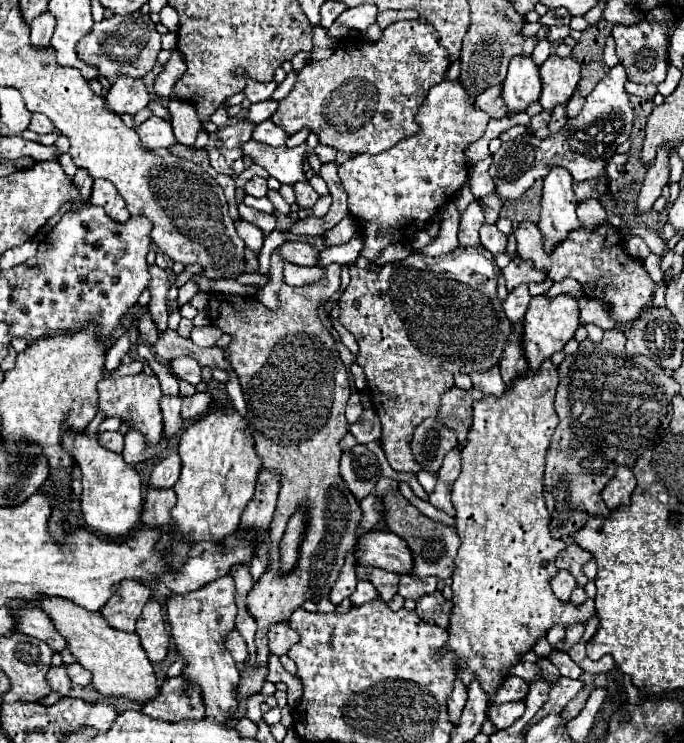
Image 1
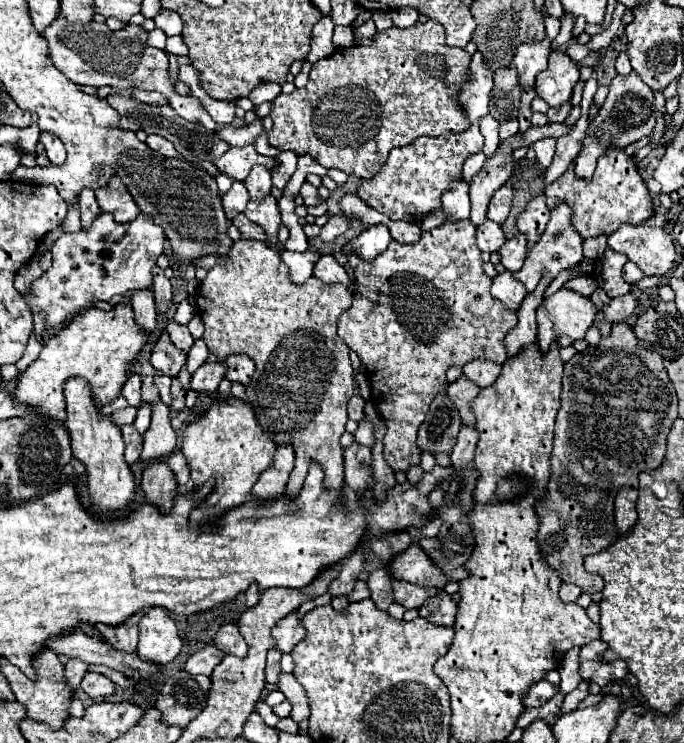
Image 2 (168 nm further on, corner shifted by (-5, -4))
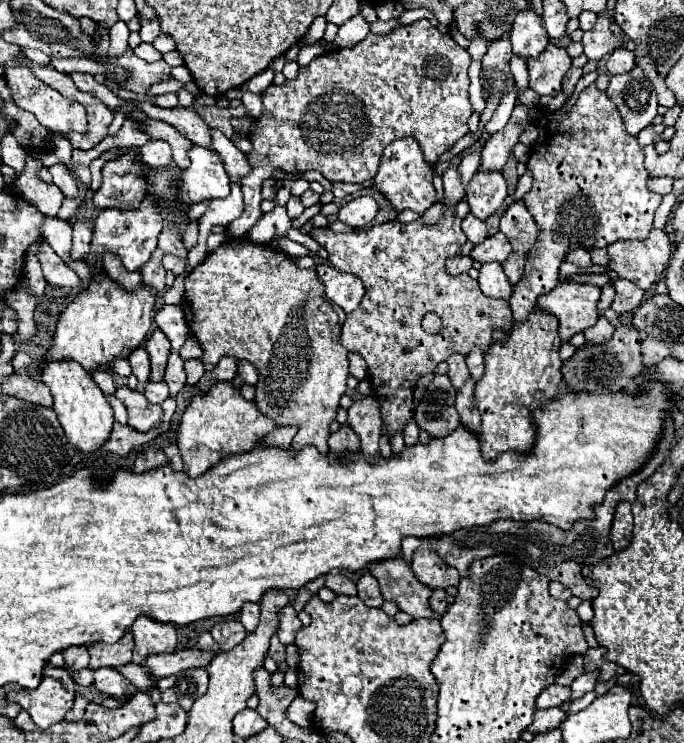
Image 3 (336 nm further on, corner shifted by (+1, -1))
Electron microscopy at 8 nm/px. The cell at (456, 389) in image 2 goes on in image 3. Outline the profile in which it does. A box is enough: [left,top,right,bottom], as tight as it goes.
[448,355,470,391]

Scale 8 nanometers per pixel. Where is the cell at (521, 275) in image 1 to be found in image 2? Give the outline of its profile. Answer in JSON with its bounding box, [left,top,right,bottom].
[512,202,584,292]

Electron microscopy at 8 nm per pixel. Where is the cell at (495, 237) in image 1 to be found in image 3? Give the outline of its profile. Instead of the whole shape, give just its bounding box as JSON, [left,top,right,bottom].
[462,213,488,245]

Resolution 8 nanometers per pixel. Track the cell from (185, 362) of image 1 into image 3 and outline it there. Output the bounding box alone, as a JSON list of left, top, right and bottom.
[196,357,236,391]

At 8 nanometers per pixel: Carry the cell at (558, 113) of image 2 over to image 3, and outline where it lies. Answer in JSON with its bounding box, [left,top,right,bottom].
[562,69,582,97]

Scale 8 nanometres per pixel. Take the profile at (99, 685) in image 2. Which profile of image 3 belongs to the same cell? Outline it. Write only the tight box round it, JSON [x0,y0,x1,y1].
[94,667,136,697]

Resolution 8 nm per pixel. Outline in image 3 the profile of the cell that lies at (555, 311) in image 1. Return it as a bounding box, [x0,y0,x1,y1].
[538,281,600,341]

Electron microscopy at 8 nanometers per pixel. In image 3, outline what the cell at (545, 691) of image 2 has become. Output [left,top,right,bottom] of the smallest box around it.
[536,685,570,709]

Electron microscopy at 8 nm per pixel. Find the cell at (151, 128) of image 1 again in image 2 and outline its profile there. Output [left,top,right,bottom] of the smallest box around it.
[146,134,178,158]

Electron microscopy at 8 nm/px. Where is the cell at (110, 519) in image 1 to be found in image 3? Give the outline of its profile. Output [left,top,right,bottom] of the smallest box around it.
[42,361,114,453]

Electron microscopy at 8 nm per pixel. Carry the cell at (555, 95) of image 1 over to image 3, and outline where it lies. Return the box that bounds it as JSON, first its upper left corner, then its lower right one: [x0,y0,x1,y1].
[528,43,572,95]

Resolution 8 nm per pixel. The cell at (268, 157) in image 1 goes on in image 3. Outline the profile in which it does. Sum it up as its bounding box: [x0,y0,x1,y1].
[180,145,230,205]

